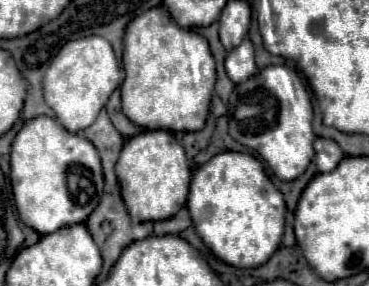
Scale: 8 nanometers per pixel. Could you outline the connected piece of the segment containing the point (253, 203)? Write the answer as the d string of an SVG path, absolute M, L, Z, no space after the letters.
M223 152L203 164L191 180L187 208L205 246L235 268L257 268L281 246L285 202L261 162L251 154Z

